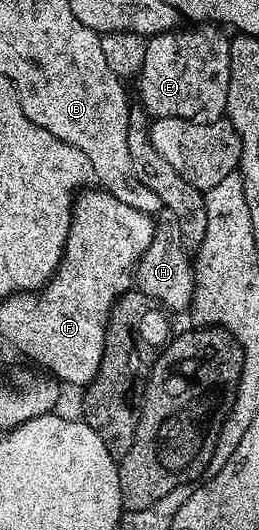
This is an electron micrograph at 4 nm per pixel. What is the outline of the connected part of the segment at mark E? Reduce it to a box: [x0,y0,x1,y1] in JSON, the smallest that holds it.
[137,23,231,121]

